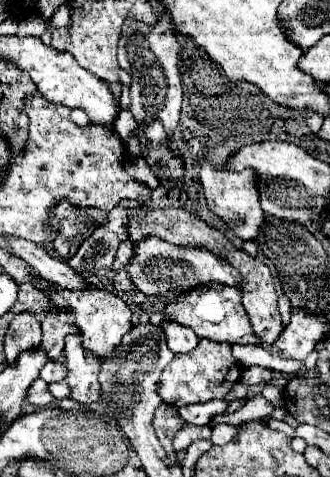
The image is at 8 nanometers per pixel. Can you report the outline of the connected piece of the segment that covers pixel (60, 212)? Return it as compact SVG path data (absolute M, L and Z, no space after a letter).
M61 200L55 208L51 208L49 224L55 234L63 234L63 238L55 238L51 242L51 250L59 252L59 258L69 260L83 240L87 240L95 228L103 226L107 212L101 208L75 208L69 200Z

